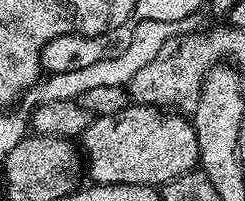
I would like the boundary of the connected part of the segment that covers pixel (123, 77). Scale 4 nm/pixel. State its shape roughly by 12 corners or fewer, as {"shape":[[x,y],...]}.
{"shape":[[139,20],[126,50],[80,71],[43,76],[21,108],[72,101],[95,87],[129,86],[176,33]]}

